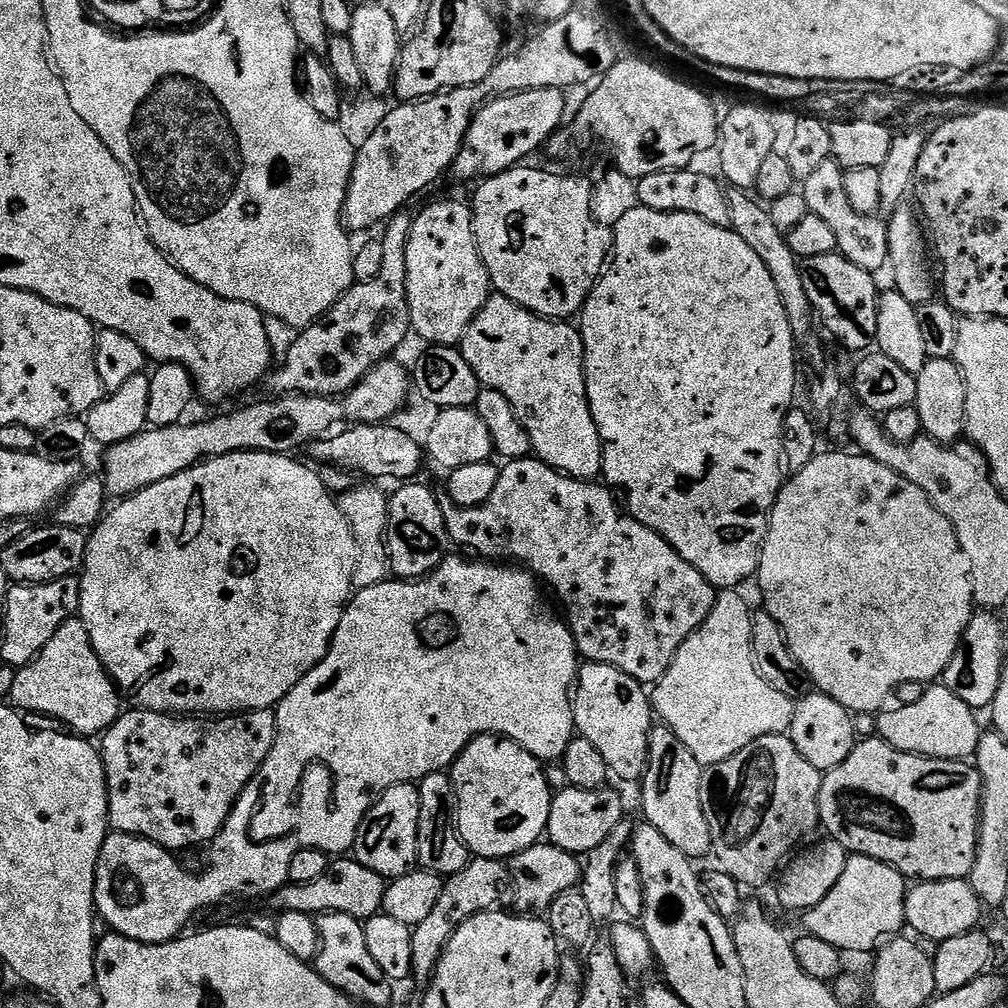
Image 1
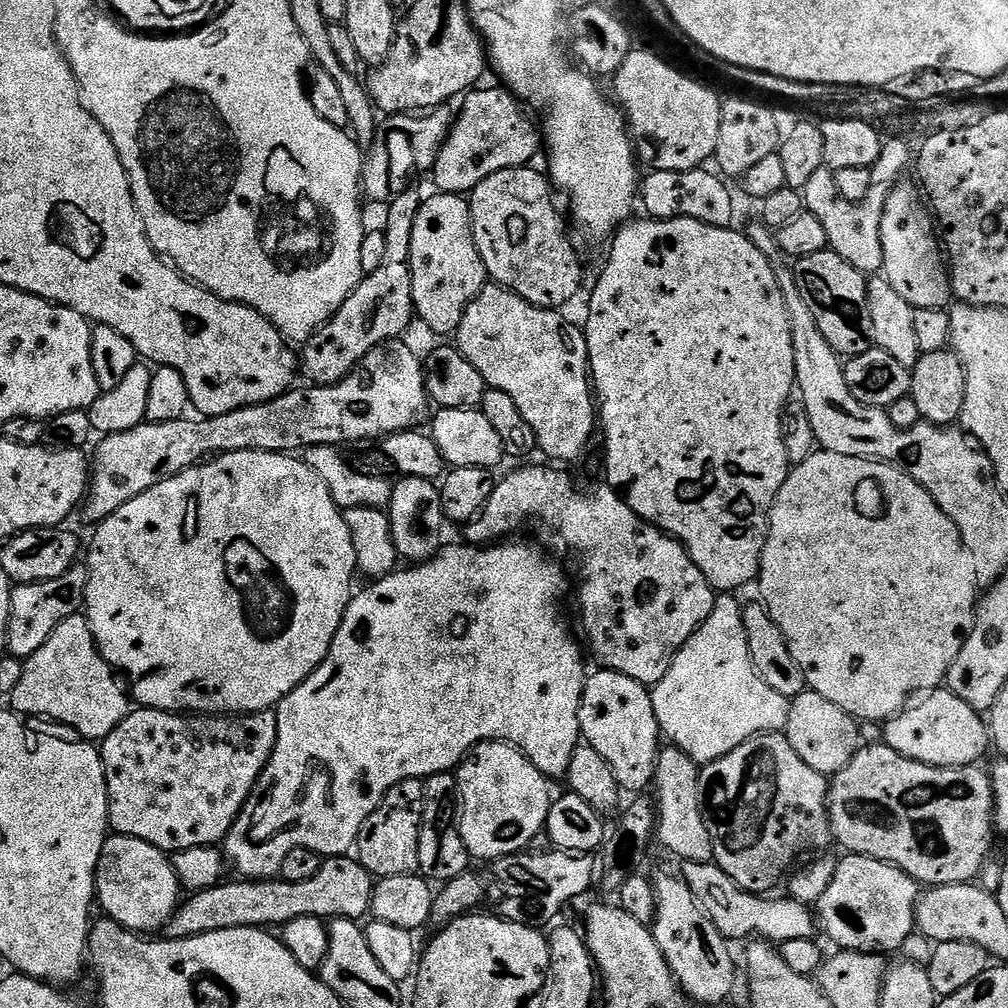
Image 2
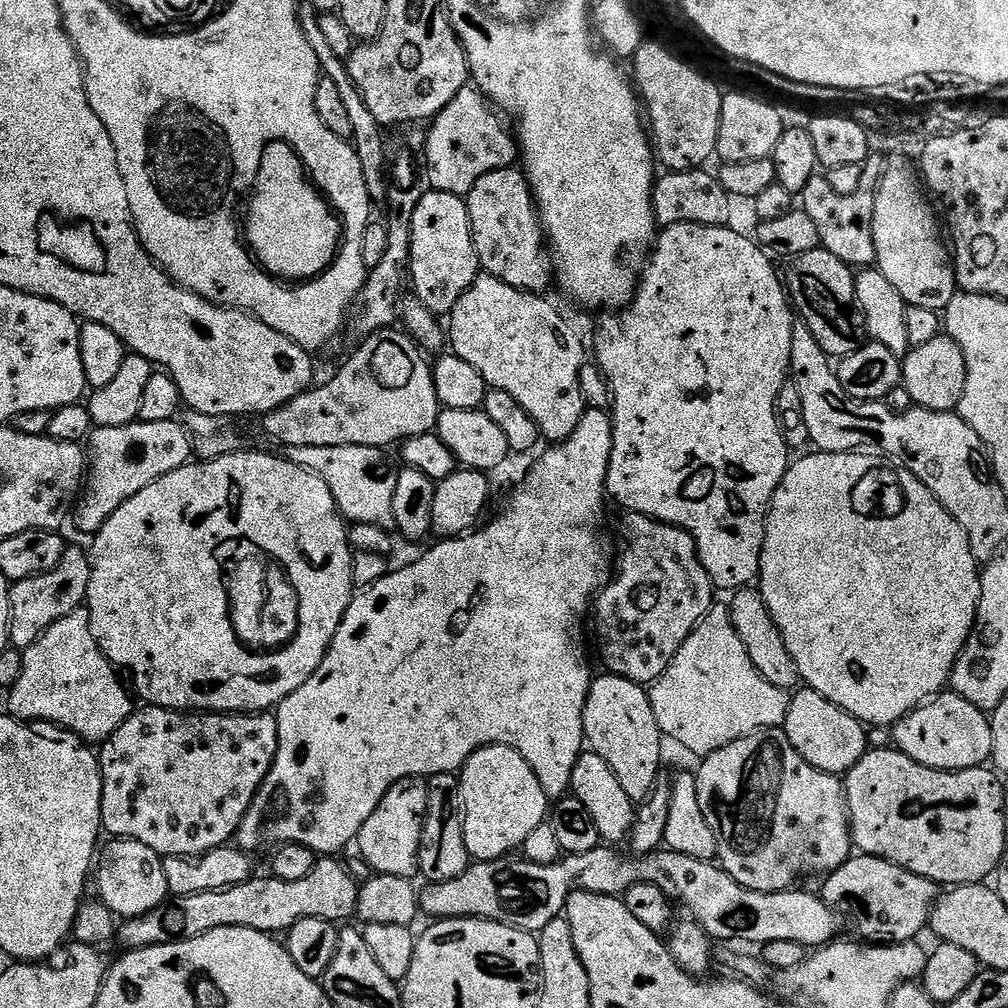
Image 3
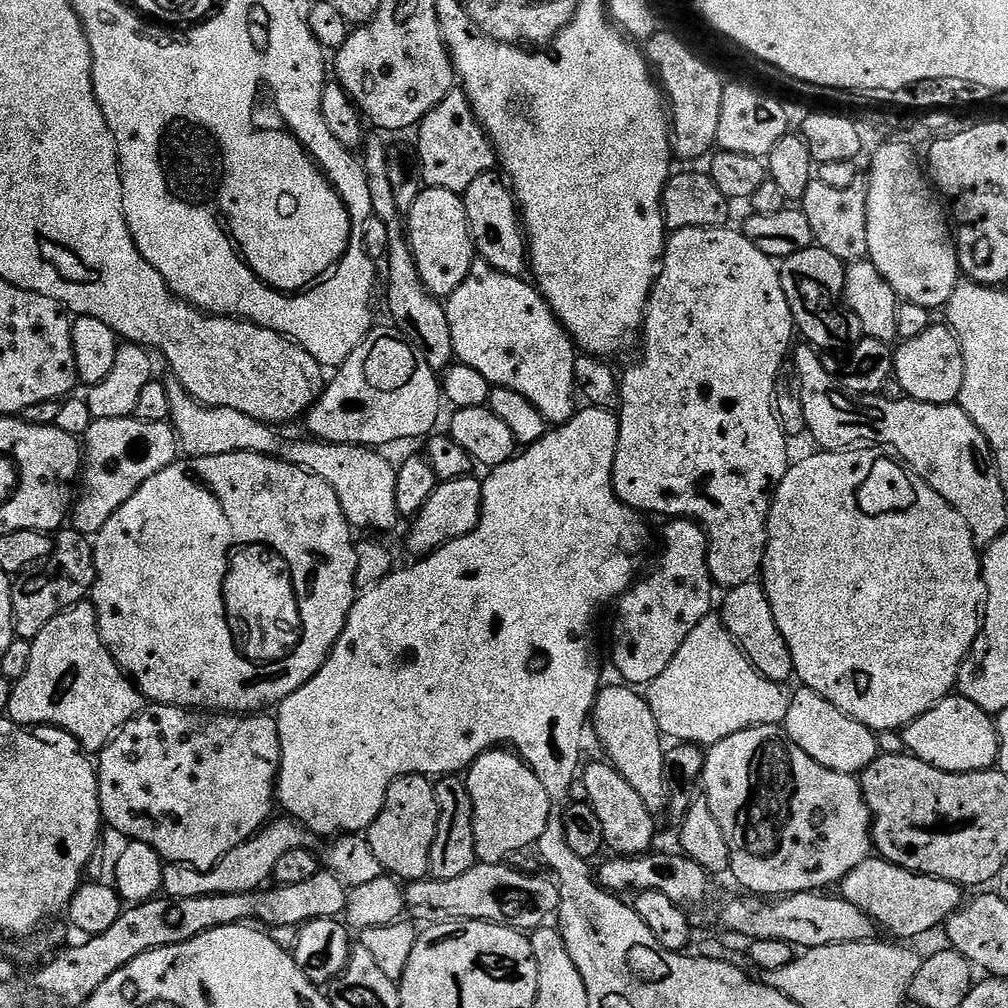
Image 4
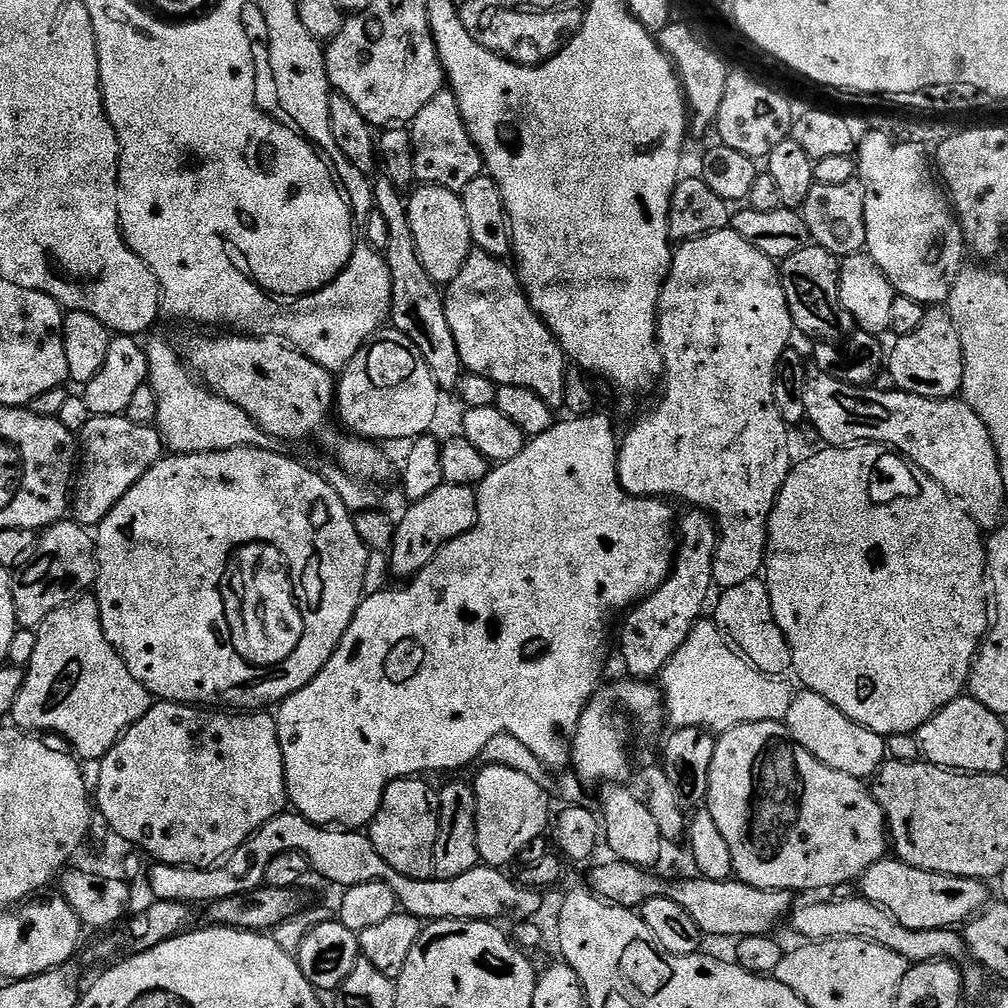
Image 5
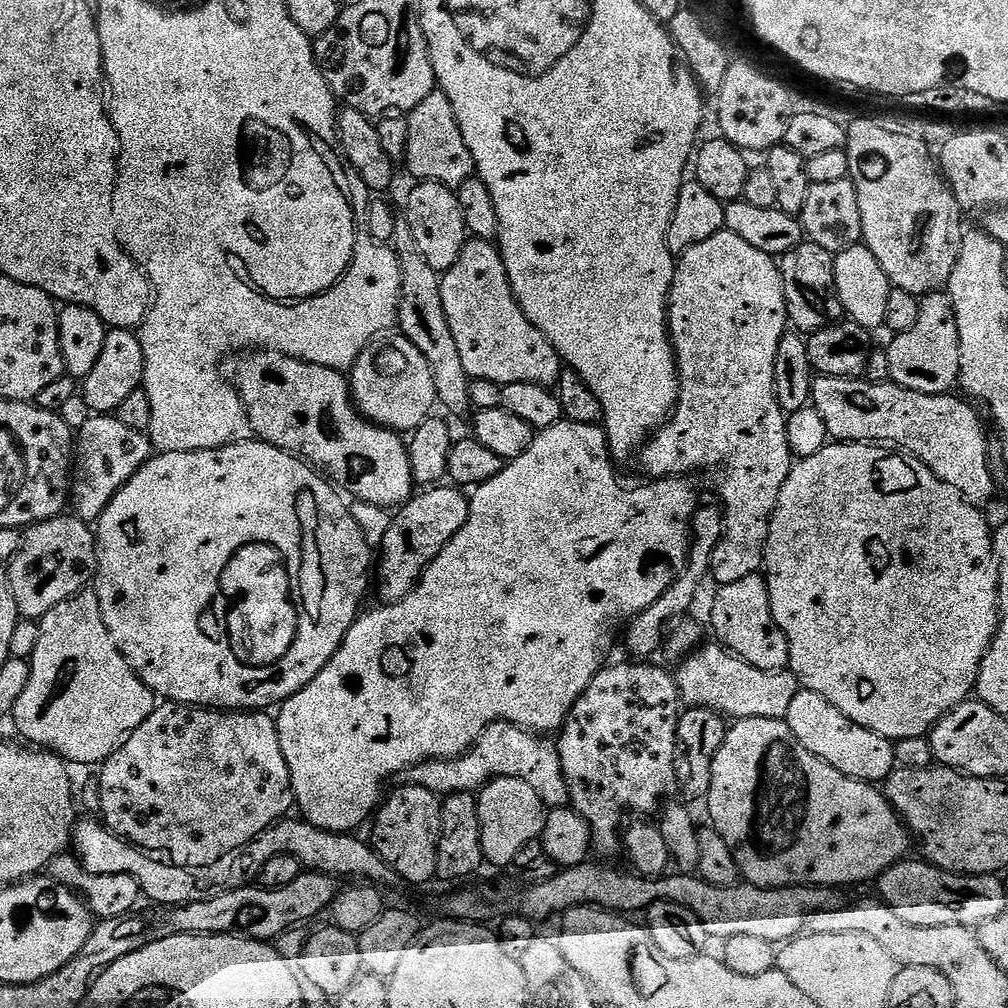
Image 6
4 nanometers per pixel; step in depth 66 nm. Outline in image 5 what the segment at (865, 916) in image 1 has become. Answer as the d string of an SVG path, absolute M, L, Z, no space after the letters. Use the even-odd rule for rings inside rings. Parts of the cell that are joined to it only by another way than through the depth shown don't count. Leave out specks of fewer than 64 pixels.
M885 858L867 868L858 881L858 887L863 899L885 908L902 926L919 932L955 929L983 912L989 903L989 885L985 881L918 870L895 858Z

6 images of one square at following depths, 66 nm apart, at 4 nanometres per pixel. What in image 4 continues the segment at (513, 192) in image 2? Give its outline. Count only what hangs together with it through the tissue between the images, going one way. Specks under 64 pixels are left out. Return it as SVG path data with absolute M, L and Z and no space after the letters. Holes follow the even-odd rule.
M495 171L484 172L474 178L474 182L470 182L470 186L462 195L472 243L479 259L494 266L494 270L502 270L502 274L523 277L529 267L528 241L520 219L516 195L512 193L507 179Z

